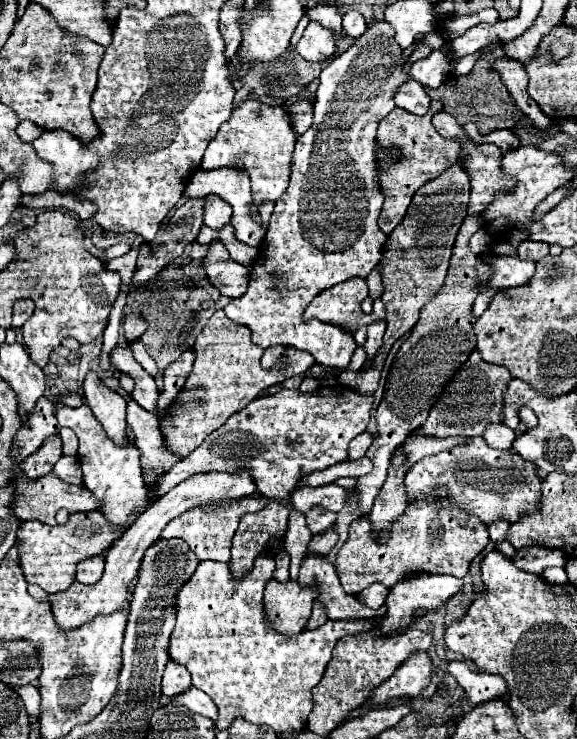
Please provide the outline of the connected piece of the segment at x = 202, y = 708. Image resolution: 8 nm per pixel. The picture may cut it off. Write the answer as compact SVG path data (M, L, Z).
M195 685L187 687L183 693L175 695L175 697L161 697L161 705L167 705L167 703L173 703L173 705L183 705L187 707L189 711L193 713L199 713L199 715L205 715L209 719L217 719L217 707L215 703L211 701L211 697L207 693L203 693L201 689L197 689Z

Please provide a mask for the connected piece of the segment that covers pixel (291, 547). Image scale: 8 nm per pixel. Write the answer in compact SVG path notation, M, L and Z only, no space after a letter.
M293 515L293 519L289 519L289 531L285 535L285 551L291 555L291 581L295 581L299 575L299 565L305 557L311 537L313 535L305 523L305 515Z

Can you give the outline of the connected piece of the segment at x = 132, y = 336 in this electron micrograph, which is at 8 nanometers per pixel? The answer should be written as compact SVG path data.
M127 315L123 327L125 327L127 341L137 341L143 335L143 331L147 329L147 323L145 323L145 319L137 319L135 315Z

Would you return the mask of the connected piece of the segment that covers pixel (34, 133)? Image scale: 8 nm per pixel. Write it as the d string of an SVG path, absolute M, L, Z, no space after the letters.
M21 121L15 131L17 131L17 135L21 137L23 143L33 143L43 133L41 127L37 127L35 123L29 123L29 121Z

